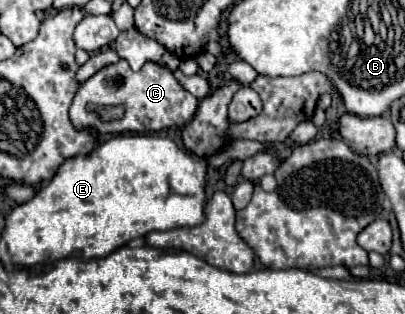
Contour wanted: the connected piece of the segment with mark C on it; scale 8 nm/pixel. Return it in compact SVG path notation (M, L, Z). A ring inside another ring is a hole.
M118 60L116 64L110 64L90 76L80 90L74 96L72 108L70 108L70 120L76 128L94 128L98 132L106 134L120 134L126 130L132 132L148 132L148 130L164 130L172 126L184 126L194 118L194 112L198 108L198 98L186 92L178 80L172 76L168 68L162 64L144 64L140 72L134 72L126 60ZM96 104L102 108L114 108L122 106L124 116L120 120L106 122L96 112L88 112L88 106Z

